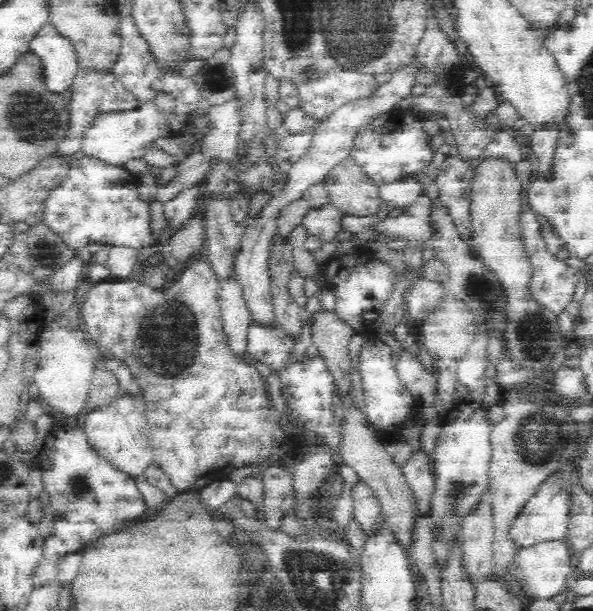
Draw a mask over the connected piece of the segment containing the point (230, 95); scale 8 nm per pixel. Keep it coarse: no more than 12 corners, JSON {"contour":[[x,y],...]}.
{"contour":[[220,49],[191,77],[203,101],[236,97],[230,55]]}

